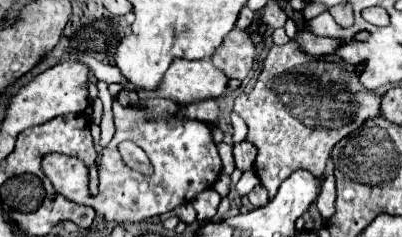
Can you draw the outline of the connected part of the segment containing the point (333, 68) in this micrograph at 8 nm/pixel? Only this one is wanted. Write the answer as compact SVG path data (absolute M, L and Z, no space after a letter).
M291 43L273 45L267 49L267 57L261 63L261 71L253 89L235 99L233 111L247 123L247 141L257 147L255 173L259 175L269 195L275 197L281 181L295 173L295 169L309 169L315 173L315 177L323 177L327 157L331 155L335 143L353 133L363 121L379 115L379 95L361 87L353 65L343 63L339 57L305 55Z

